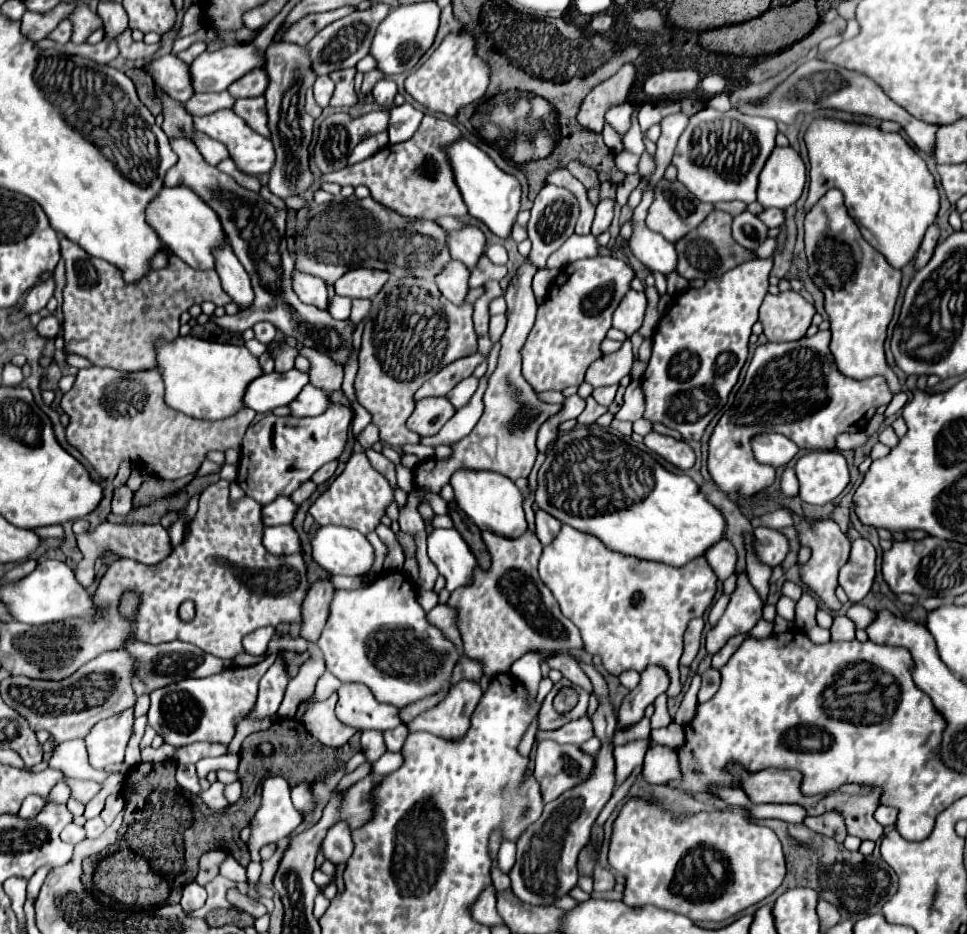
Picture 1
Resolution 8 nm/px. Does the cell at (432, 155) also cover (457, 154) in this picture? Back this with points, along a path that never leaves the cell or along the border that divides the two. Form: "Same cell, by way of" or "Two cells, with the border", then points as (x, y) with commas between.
Two cells, with the border (462, 137), (458, 138), (455, 142), (450, 142), (442, 150), (447, 155), (456, 186), (460, 190), (464, 204), (468, 207), (468, 217)

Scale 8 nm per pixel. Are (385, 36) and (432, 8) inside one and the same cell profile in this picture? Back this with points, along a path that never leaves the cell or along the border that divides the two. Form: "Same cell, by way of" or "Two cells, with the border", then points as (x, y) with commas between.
Same cell, by way of (385, 43)

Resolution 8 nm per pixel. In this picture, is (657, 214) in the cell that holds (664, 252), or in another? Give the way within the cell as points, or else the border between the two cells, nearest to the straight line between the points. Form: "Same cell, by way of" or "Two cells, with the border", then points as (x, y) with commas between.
Two cells, with the border (653, 189), (654, 201), (650, 208), (648, 208), (645, 219), (646, 226), (650, 230), (664, 236), (668, 242), (674, 243)

